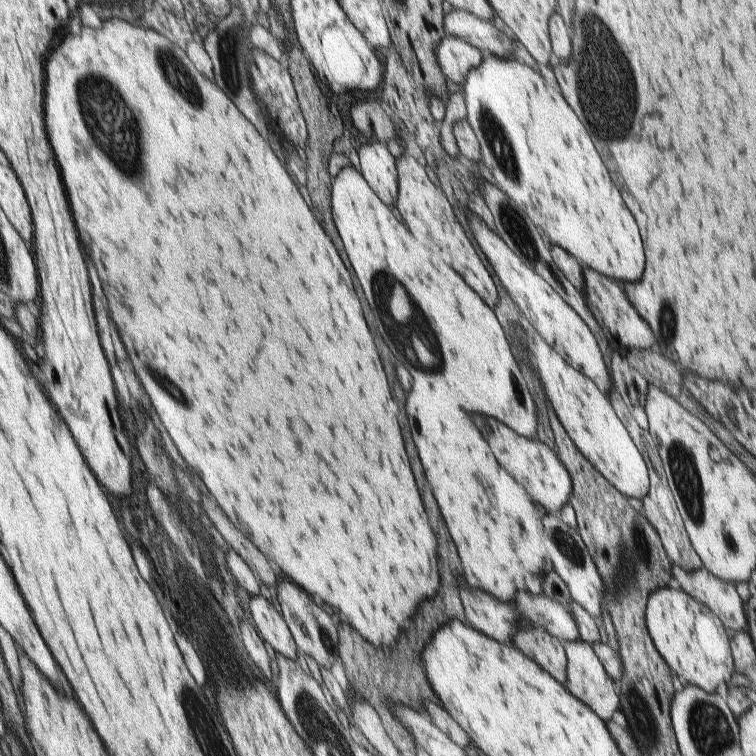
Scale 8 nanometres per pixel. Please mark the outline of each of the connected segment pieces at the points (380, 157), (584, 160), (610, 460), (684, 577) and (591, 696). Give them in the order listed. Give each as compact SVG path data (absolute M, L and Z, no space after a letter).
M370 140L368 144L360 146L358 157L361 174L374 188L375 194L388 207L396 205L399 174L396 174L396 160L390 152L390 147L382 142Z
M485 54L481 64L469 72L463 85L467 120L477 135L484 164L496 178L499 190L532 220L532 214L528 212L534 210L522 202L528 198L526 204L534 204L536 208L534 226L544 230L551 246L566 250L582 267L592 268L616 281L640 280L644 270L640 226L634 214L626 208L620 190L612 182L600 154L592 144L588 130L570 108L560 86L552 86L552 82L544 78L544 70L536 70L536 66L528 66L528 62L521 62L520 58L499 58L489 54Z
M521 316L522 340L530 342L532 367L540 370L540 381L552 409L559 418L575 446L583 452L591 464L622 495L643 500L649 492L649 475L642 454L628 435L624 424L620 422L608 396L602 394L596 384L558 355L545 340L540 337L526 319Z
M673 564L672 573L682 589L695 600L708 606L720 618L725 628L746 631L744 606L734 583L722 581L704 568L685 572Z
M580 638L578 641L564 641L562 644L567 657L567 682L565 685L567 690L575 695L575 698L590 706L604 722L610 721L612 714L618 710L618 704L620 704L612 678L606 673L589 643Z

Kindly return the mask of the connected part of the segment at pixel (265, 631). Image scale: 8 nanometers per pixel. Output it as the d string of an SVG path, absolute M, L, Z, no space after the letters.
M262 595L252 596L251 614L260 635L272 645L274 650L286 654L292 660L298 660L299 645L275 601L270 602Z

